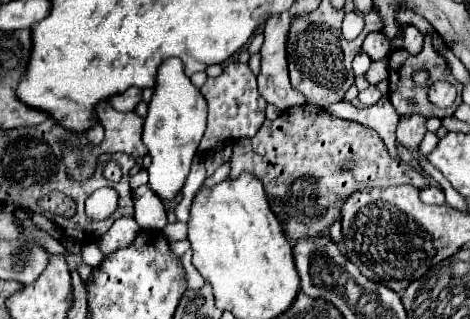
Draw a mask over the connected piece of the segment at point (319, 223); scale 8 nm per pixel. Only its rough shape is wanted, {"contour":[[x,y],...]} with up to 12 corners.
{"contour":[[312,105],[234,143],[288,239],[358,189],[430,187],[376,131]]}

